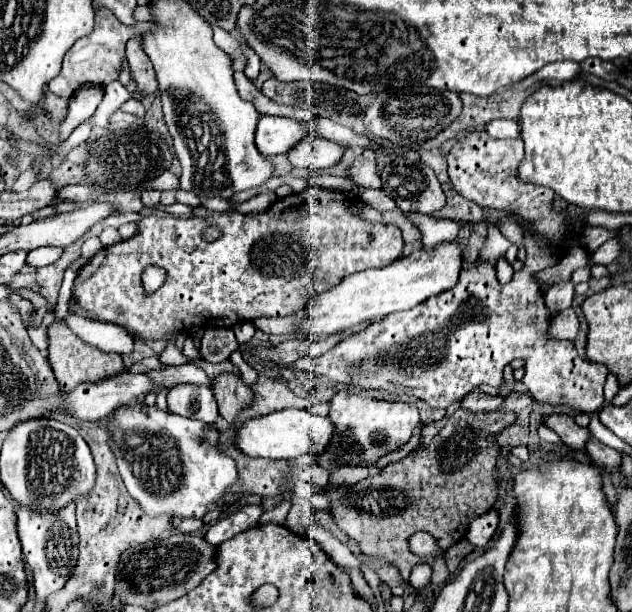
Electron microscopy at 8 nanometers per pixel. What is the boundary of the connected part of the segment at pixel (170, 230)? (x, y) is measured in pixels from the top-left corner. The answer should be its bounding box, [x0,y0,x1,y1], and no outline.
[73,185,405,339]

